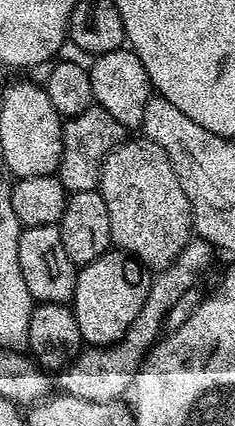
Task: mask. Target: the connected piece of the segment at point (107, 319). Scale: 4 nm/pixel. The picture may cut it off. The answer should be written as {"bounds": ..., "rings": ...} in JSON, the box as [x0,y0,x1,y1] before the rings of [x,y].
{"bounds":[72,252,151,348],"rings":[[[121,252],[101,254],[95,262],[79,269],[74,285],[72,309],[83,343],[93,348],[119,342],[124,332],[128,332],[132,320],[136,320],[136,312],[144,308],[151,281],[151,275],[137,258]]]}

